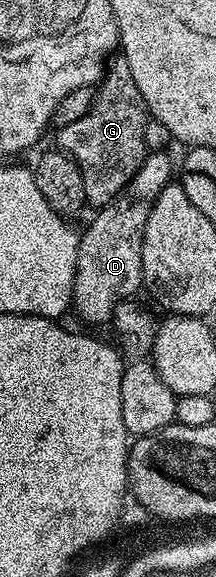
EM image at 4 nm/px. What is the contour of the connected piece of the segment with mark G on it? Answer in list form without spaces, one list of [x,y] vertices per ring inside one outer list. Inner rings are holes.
[[[115,54],[97,84],[88,113],[84,113],[80,121],[72,121],[72,125],[64,125],[56,131],[57,146],[74,158],[80,177],[84,177],[84,197],[90,207],[101,209],[112,202],[146,160],[148,148],[144,129],[147,118],[146,102],[140,89],[136,89],[132,69],[128,69],[125,55]]]

